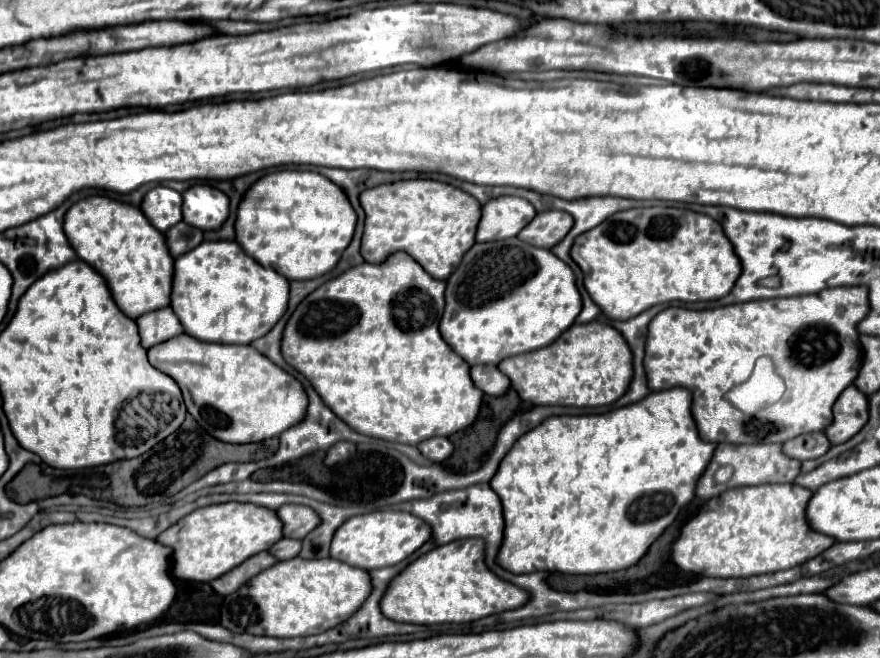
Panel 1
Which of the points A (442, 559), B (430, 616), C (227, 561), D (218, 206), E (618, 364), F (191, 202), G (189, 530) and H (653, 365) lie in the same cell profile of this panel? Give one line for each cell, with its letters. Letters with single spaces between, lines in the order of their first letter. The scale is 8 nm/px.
A B
C G
D F
E
H

